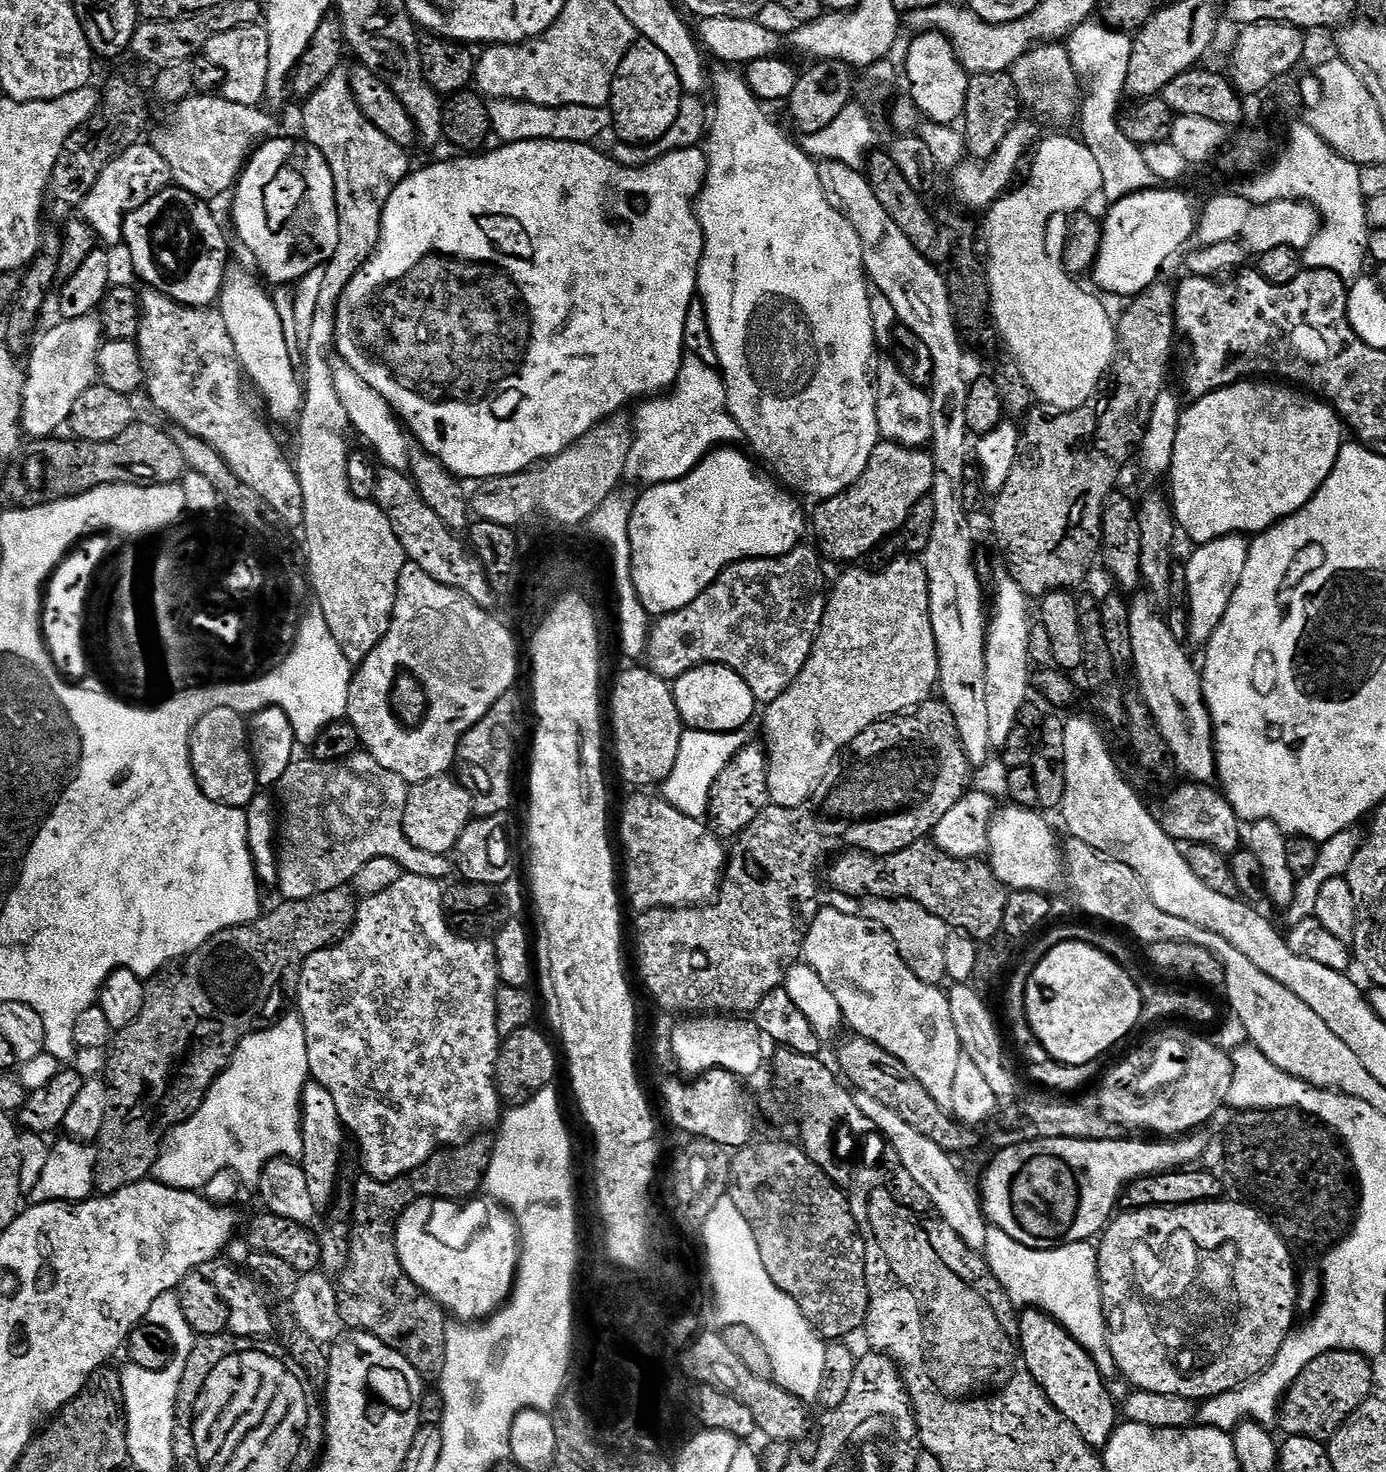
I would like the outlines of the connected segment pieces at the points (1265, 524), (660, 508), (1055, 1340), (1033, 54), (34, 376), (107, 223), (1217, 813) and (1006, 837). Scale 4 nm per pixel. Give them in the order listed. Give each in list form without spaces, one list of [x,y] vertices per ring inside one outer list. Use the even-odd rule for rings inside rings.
[[[1244,378],[1228,388],[1210,392],[1200,400],[1191,401],[1180,413],[1180,429],[1178,430],[1178,438],[1175,439],[1170,469],[1170,477],[1172,476],[1170,503],[1179,531],[1183,535],[1185,532],[1193,540],[1193,545],[1208,544],[1211,540],[1217,540],[1223,536],[1249,534],[1248,532],[1259,534],[1272,527],[1273,524],[1278,524],[1288,516],[1292,516],[1299,508],[1305,508],[1311,502],[1312,495],[1320,490],[1328,475],[1336,468],[1336,459],[1340,449],[1346,443],[1346,437],[1344,437],[1346,425],[1336,413],[1336,409],[1327,400],[1321,400],[1312,394],[1305,394],[1295,387],[1285,386],[1280,382],[1274,382],[1278,384],[1255,384],[1254,381],[1256,380],[1252,378]]]
[[[720,446],[708,453],[701,460],[700,465],[690,474],[686,474],[680,480],[666,482],[665,484],[653,484],[645,487],[637,495],[634,514],[630,518],[630,546],[632,547],[632,581],[636,587],[636,592],[640,595],[640,601],[646,611],[653,617],[659,618],[668,615],[669,612],[676,612],[680,608],[686,607],[690,602],[699,598],[700,593],[720,577],[720,573],[732,564],[739,564],[741,560],[749,558],[775,558],[785,556],[793,548],[801,543],[804,536],[804,512],[800,509],[800,504],[795,500],[787,487],[781,486],[771,475],[763,476],[758,469],[752,465],[751,455],[743,456],[738,449],[733,446]]]
[[[1029,1308],[1021,1311],[1019,1316],[1020,1330],[1018,1330],[1018,1337],[1021,1340],[1024,1361],[1026,1362],[1026,1366],[1029,1367],[1030,1374],[1040,1384],[1040,1389],[1044,1391],[1049,1402],[1067,1420],[1074,1422],[1078,1434],[1082,1434],[1082,1438],[1086,1438],[1086,1442],[1091,1448],[1103,1450],[1110,1442],[1112,1433],[1118,1427],[1118,1404],[1112,1401],[1112,1396],[1108,1393],[1107,1386],[1104,1385],[1106,1383],[1106,1377],[1101,1365],[1097,1361],[1096,1364],[1092,1361],[1094,1359],[1092,1352],[1080,1345],[1059,1322],[1039,1308]]]
[[[1063,43],[1036,45],[1026,54],[1022,54],[1022,58],[1018,58],[1018,62],[1010,69],[1010,75],[1016,83],[1020,103],[1025,109],[1033,108],[1038,115],[1045,116],[1048,120],[1077,119],[1082,103],[1082,80],[1074,70],[1070,54]]]
[[[95,315],[61,319],[40,341],[31,345],[24,378],[24,408],[20,423],[32,438],[52,438],[72,418],[74,402],[98,380],[98,354],[106,342],[103,323]],[[32,356],[32,357],[31,357]]]
[[[134,142],[124,148],[107,166],[101,170],[98,182],[84,199],[80,207],[83,219],[93,233],[108,244],[123,241],[124,219],[129,212],[148,203],[157,193],[169,187],[174,173],[169,163],[148,142]]]
[[[1184,782],[1181,788],[1174,789],[1164,800],[1164,816],[1159,817],[1159,822],[1170,838],[1185,845],[1204,845],[1223,854],[1241,851],[1242,821],[1230,806],[1223,791],[1216,789],[1215,792],[1208,784]]]
[[[1001,807],[999,809],[998,815],[993,819],[992,829],[988,835],[988,852],[990,853],[992,873],[1009,890],[1025,888],[1026,890],[1047,893],[1049,891],[1048,888],[1054,887],[1059,882],[1060,875],[1065,875],[1066,872],[1066,860],[1062,855],[1062,844],[1056,841],[1056,832],[1048,825],[1047,818],[1039,816],[1039,814],[1044,814],[1030,808],[1011,807]]]

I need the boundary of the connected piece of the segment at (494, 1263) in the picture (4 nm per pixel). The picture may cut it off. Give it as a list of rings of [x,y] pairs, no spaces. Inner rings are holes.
[[[420,1198],[399,1214],[395,1225],[397,1254],[406,1274],[460,1322],[483,1322],[503,1308],[520,1266],[522,1247],[516,1217],[501,1203],[480,1199],[460,1203],[451,1198]]]

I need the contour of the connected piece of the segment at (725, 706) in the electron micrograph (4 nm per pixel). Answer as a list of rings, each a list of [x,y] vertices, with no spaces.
[[[703,664],[690,669],[674,681],[672,693],[674,702],[678,706],[681,724],[685,729],[694,732],[738,732],[749,727],[747,724],[751,722],[756,708],[758,712],[758,702],[750,690],[750,686],[746,686],[744,679],[733,668],[727,668],[721,664]]]

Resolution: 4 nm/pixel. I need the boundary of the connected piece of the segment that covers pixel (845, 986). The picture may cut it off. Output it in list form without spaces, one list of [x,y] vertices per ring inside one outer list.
[[[827,906],[821,907],[804,939],[803,959],[826,982],[826,986],[838,998],[838,1006],[844,1015],[844,1024],[852,1027],[855,1035],[865,1036],[870,1042],[882,1046],[894,1054],[896,1063],[906,1066],[914,1078],[930,1084],[936,1074],[936,1066],[962,1066],[962,1045],[954,1022],[952,1002],[943,987],[927,984],[910,970],[902,958],[894,938],[880,924],[863,920],[850,914],[842,914]]]

